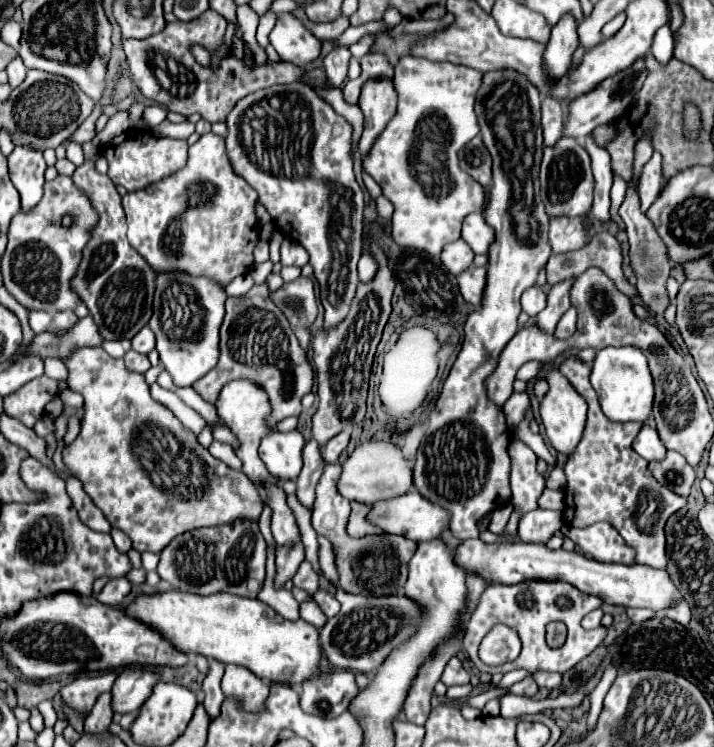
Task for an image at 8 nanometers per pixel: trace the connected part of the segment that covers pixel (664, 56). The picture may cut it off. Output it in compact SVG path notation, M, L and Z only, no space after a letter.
M668 19L668 23L656 31L656 37L654 37L654 43L652 43L650 53L652 53L658 61L668 63L668 59L672 59L672 51L674 51L674 39L672 39L670 19Z

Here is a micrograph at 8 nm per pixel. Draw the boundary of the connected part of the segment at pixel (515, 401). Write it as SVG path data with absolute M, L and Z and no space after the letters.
M514 393L506 403L504 403L504 415L508 427L516 427L528 413L530 409L530 397L528 393Z

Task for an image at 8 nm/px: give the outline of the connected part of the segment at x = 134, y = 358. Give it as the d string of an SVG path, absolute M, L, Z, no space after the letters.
M132 349L124 355L124 365L126 365L128 369L134 369L136 373L146 373L146 371L150 369L148 357L146 357L146 355L140 355L140 353L132 351Z

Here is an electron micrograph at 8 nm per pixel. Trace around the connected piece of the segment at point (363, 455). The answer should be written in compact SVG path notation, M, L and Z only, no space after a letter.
M372 441L362 443L348 455L348 461L342 465L342 475L338 489L346 499L356 499L360 503L378 503L384 499L394 499L406 495L414 487L414 475L408 467L402 449L390 441Z

